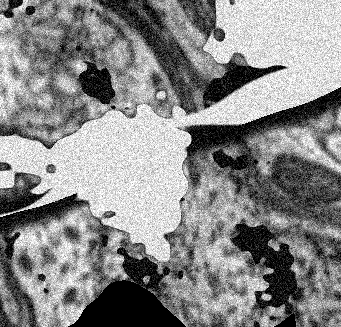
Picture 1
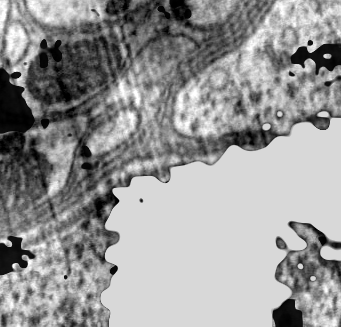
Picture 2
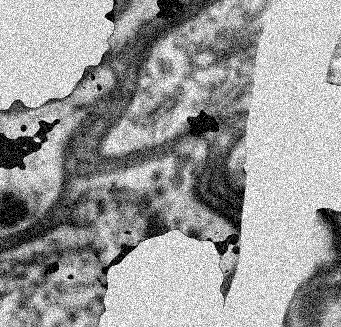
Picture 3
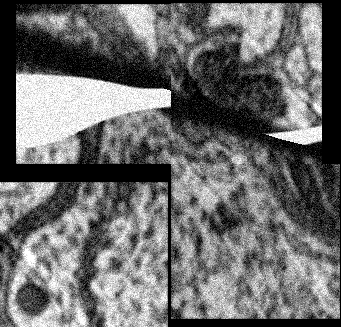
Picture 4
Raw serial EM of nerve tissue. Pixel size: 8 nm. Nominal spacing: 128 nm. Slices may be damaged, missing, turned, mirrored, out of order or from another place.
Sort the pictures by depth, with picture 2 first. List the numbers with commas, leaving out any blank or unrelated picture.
2, 4, 1, 3

